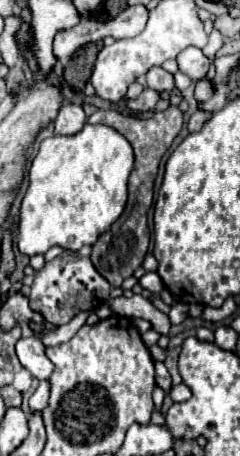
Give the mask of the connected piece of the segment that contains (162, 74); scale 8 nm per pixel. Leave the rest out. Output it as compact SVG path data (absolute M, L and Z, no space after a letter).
M152 66L152 70L148 70L146 82L148 82L148 88L160 90L160 92L174 92L174 94L180 94L180 92L176 90L176 86L174 86L172 74L166 72L166 70L160 68L160 66Z

